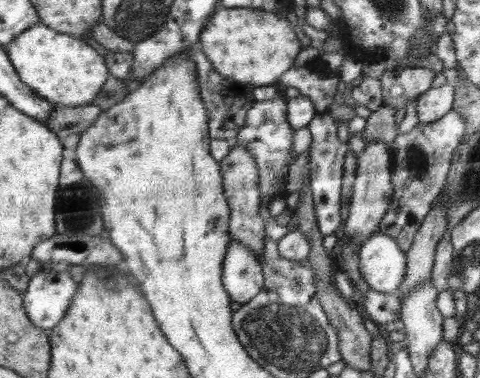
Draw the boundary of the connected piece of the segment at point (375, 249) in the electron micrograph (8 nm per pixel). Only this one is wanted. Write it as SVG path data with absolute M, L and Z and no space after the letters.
M378 231L374 232L369 240L361 245L358 256L359 271L371 289L383 293L397 292L398 285L405 280L406 265L408 264L408 255L401 249L397 239Z

